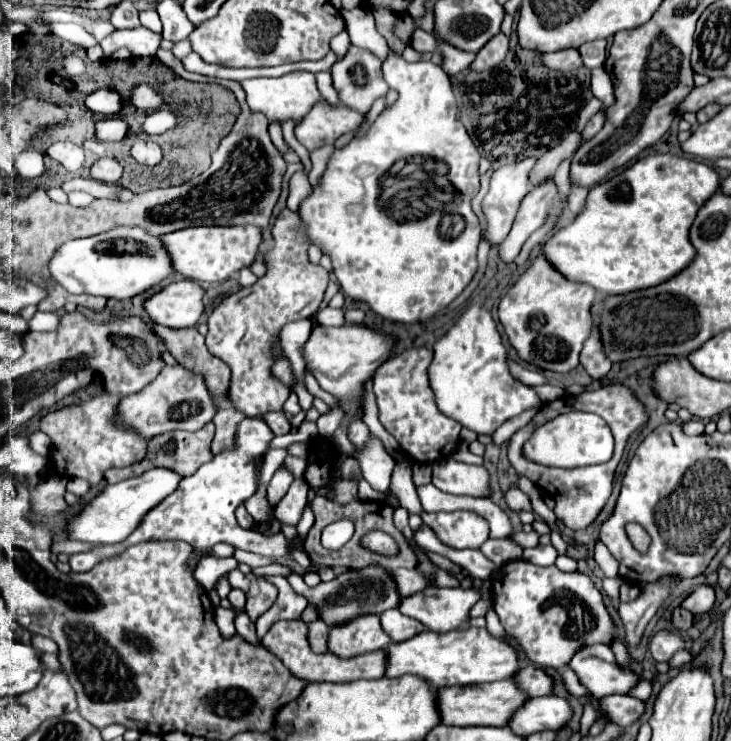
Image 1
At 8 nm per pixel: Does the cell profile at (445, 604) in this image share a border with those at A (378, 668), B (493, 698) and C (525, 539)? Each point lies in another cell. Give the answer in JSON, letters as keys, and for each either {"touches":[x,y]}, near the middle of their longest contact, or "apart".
{"A":"apart","B":"apart","C":"apart"}

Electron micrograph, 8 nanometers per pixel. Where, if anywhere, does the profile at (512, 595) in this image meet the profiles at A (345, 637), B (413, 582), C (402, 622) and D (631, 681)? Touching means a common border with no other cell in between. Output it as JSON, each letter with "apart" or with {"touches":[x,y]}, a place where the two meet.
{"A":"apart","B":"apart","C":"apart","D":{"touches":[587,645]}}

